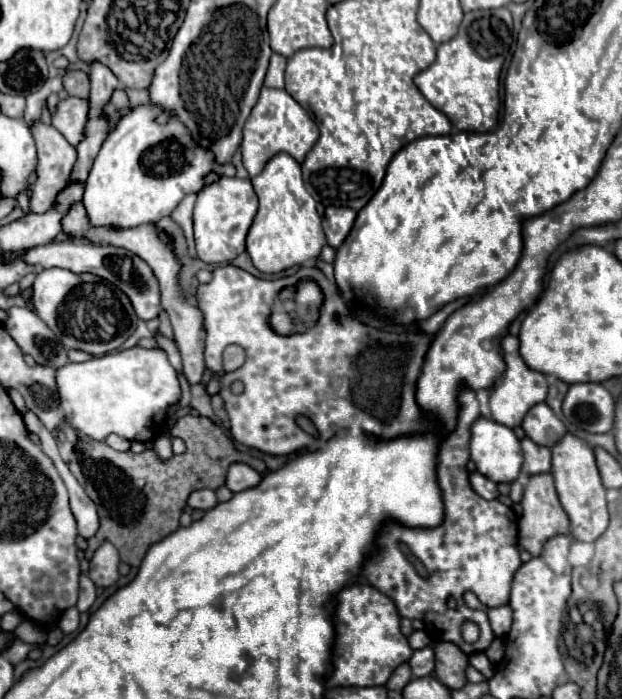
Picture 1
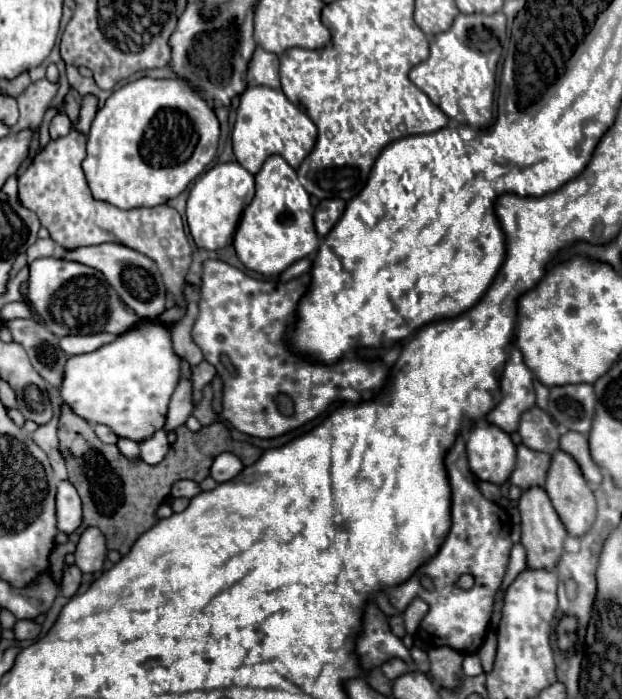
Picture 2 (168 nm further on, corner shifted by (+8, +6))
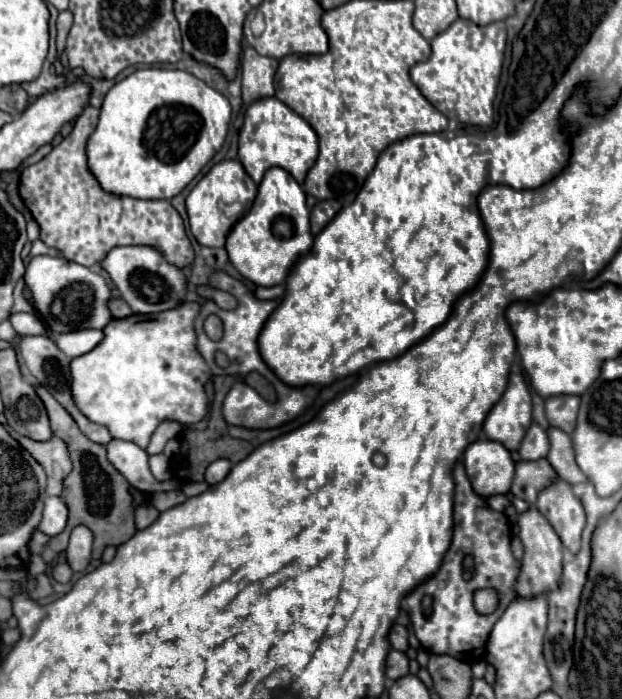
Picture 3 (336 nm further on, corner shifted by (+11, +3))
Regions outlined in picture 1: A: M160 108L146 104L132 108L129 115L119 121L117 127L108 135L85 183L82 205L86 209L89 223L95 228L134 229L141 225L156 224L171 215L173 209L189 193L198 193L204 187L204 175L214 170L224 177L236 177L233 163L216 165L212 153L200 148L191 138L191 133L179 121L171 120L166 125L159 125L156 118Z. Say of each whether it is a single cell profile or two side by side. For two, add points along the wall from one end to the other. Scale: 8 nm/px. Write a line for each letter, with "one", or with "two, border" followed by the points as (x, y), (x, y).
A: one

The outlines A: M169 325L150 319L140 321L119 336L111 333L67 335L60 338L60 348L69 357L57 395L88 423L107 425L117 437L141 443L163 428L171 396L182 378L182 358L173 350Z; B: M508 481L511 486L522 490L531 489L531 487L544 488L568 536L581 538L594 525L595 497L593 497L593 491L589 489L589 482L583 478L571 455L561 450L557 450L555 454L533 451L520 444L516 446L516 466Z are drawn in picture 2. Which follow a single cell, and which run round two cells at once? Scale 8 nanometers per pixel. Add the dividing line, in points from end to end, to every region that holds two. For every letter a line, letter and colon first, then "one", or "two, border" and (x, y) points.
A: two, border (117, 338), (102, 344), (90, 352), (74, 354), (69, 357)
B: two, border (552, 454), (545, 476), (544, 487)

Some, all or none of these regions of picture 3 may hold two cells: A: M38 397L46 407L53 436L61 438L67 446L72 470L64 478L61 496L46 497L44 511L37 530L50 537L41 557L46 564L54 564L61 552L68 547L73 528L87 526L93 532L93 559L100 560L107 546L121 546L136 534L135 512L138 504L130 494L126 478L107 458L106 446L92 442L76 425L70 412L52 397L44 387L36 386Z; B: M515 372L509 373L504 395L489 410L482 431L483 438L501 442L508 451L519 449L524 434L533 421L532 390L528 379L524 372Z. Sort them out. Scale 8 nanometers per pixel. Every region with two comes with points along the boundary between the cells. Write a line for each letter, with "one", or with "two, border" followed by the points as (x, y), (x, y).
A: two, border (61, 496), (68, 510), (67, 524), (60, 533), (50, 537)
B: one

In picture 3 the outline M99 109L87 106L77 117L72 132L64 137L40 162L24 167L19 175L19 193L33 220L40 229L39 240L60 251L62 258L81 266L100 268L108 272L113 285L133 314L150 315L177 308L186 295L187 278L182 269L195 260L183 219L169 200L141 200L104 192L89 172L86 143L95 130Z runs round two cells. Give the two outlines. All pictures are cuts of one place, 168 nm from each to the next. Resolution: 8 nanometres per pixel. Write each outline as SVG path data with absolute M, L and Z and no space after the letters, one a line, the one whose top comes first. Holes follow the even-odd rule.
M87 106L83 113L77 117L72 132L64 137L51 152L40 162L24 167L19 175L19 193L28 208L33 220L40 229L39 240L44 244L60 251L62 258L69 262L76 262L81 266L96 268L99 262L118 246L150 246L160 252L168 264L184 269L195 260L189 237L186 235L183 219L169 200L141 200L127 196L116 196L104 192L98 182L89 172L87 165L86 143L92 131L95 130L99 117L99 109Z
M150 246L112 248L99 262L98 268L108 272L113 283L112 288L120 290L117 295L130 306L133 314L150 315L165 312L177 308L185 300L187 278L182 273L183 270L168 264L160 252Z

